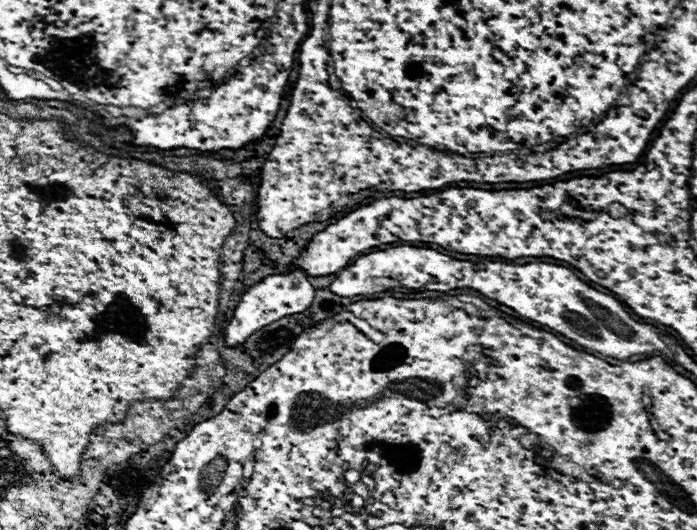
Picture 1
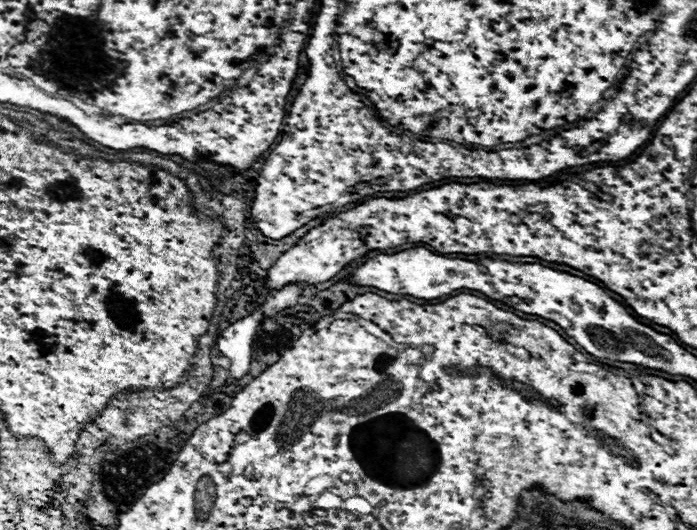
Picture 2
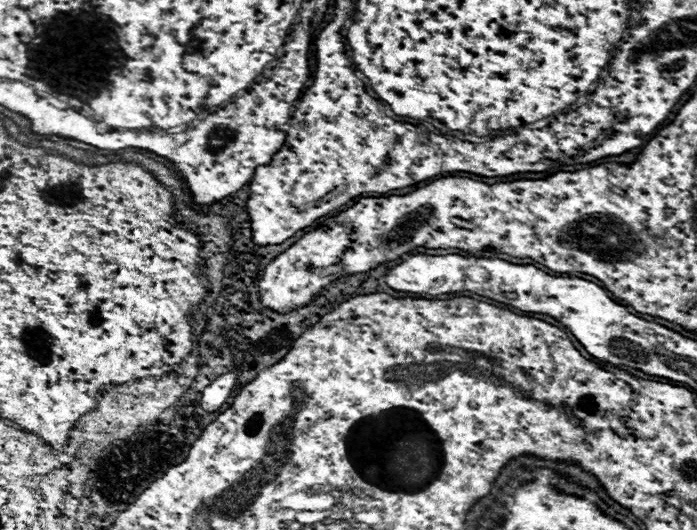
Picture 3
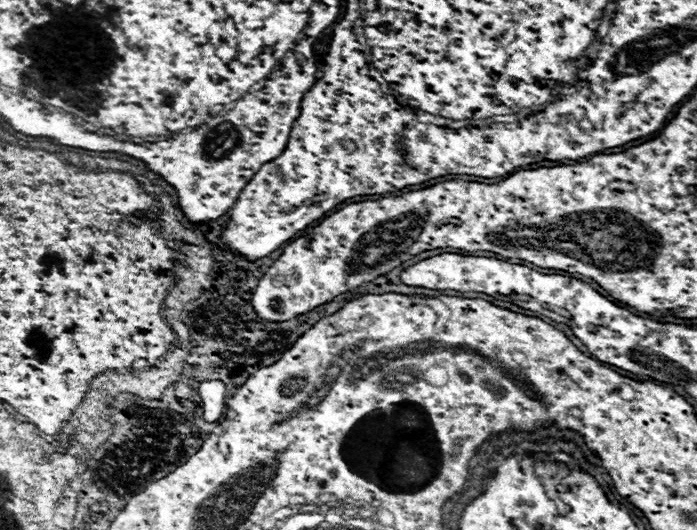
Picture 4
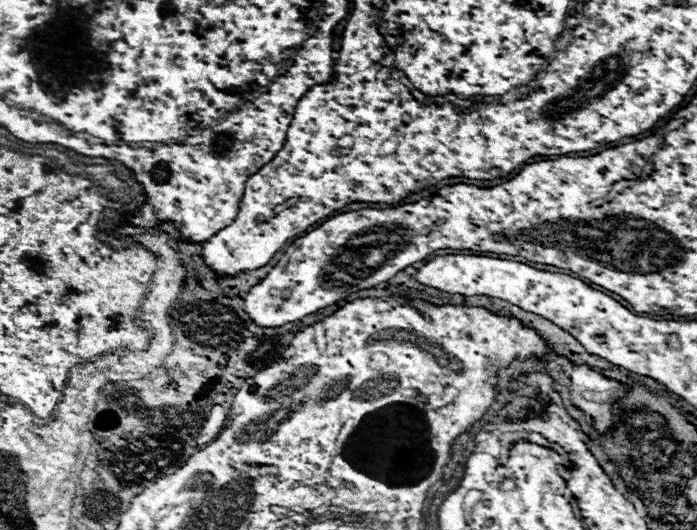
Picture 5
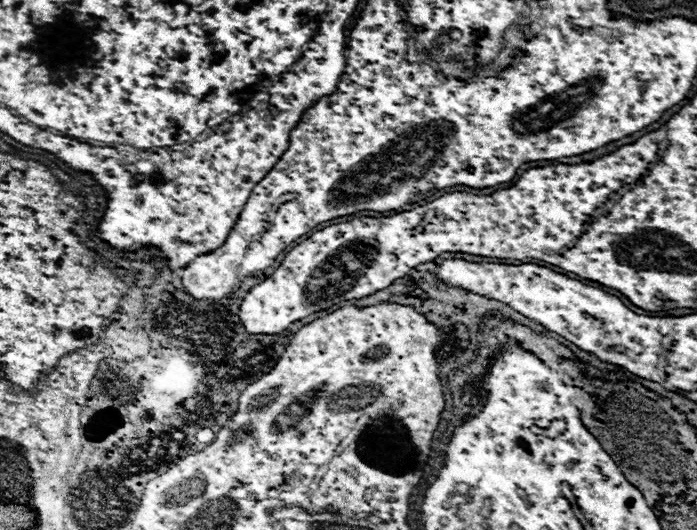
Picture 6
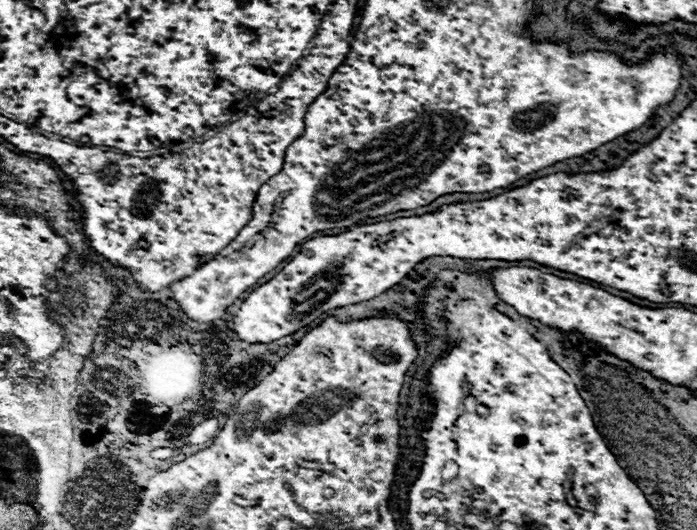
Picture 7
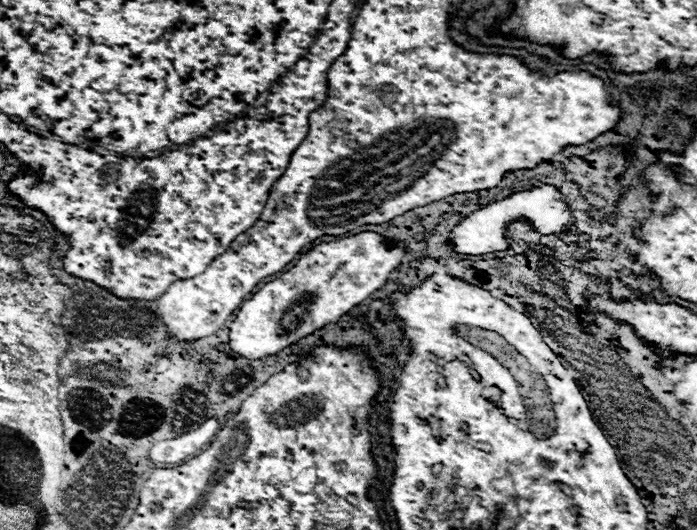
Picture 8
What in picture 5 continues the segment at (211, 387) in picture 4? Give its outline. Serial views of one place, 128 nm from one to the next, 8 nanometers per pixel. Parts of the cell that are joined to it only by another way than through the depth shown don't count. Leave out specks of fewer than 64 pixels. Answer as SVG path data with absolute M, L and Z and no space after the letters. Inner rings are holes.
M214 406L212 412L210 412L210 416L208 416L208 420L206 420L206 424L200 427L196 442L198 444L212 442L220 434L220 430L224 428L224 422L226 422L226 410L222 406Z

